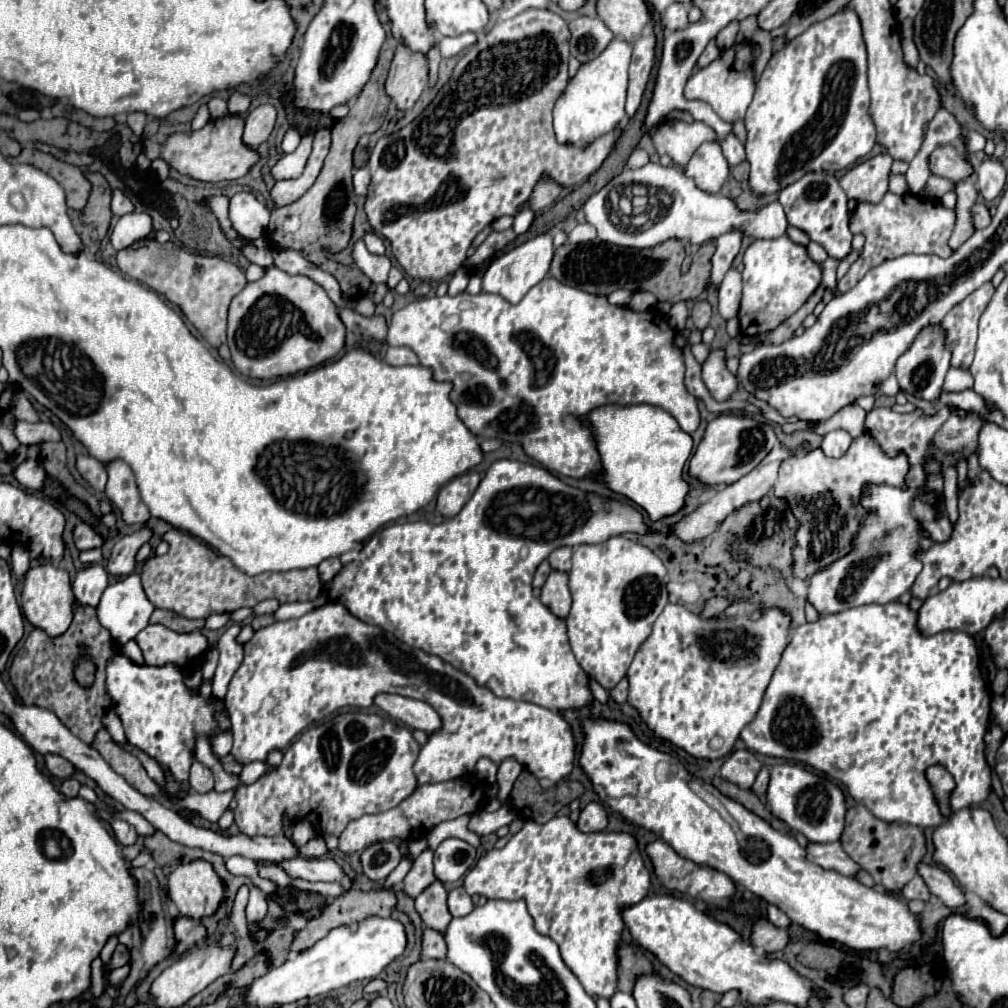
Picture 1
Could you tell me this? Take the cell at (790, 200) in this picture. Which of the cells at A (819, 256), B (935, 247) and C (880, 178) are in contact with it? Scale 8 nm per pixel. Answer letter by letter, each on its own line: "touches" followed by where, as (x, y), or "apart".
A: touches (821, 247)
B: touches (849, 226)
C: touches (843, 189)

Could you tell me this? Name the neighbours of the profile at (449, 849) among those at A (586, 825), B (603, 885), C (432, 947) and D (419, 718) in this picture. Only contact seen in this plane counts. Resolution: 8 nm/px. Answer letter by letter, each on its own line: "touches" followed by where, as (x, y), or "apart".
A: apart
B: touches (471, 868)
C: apart
D: apart

